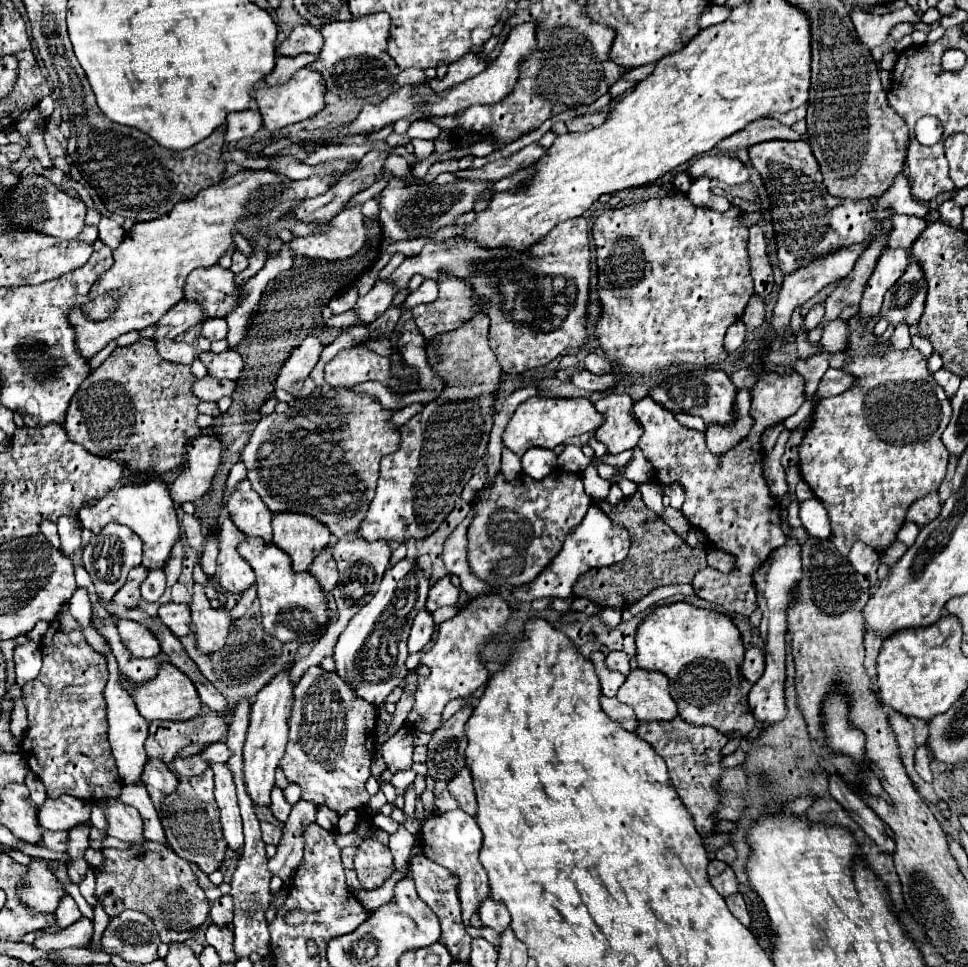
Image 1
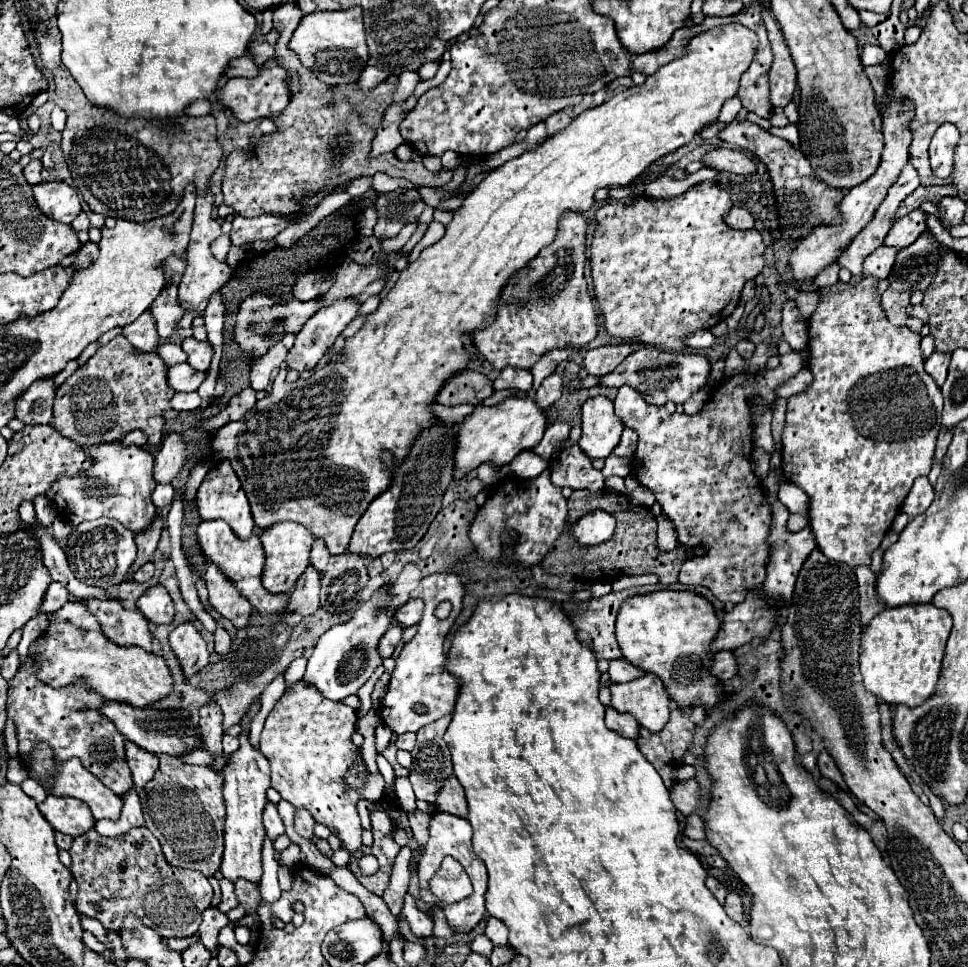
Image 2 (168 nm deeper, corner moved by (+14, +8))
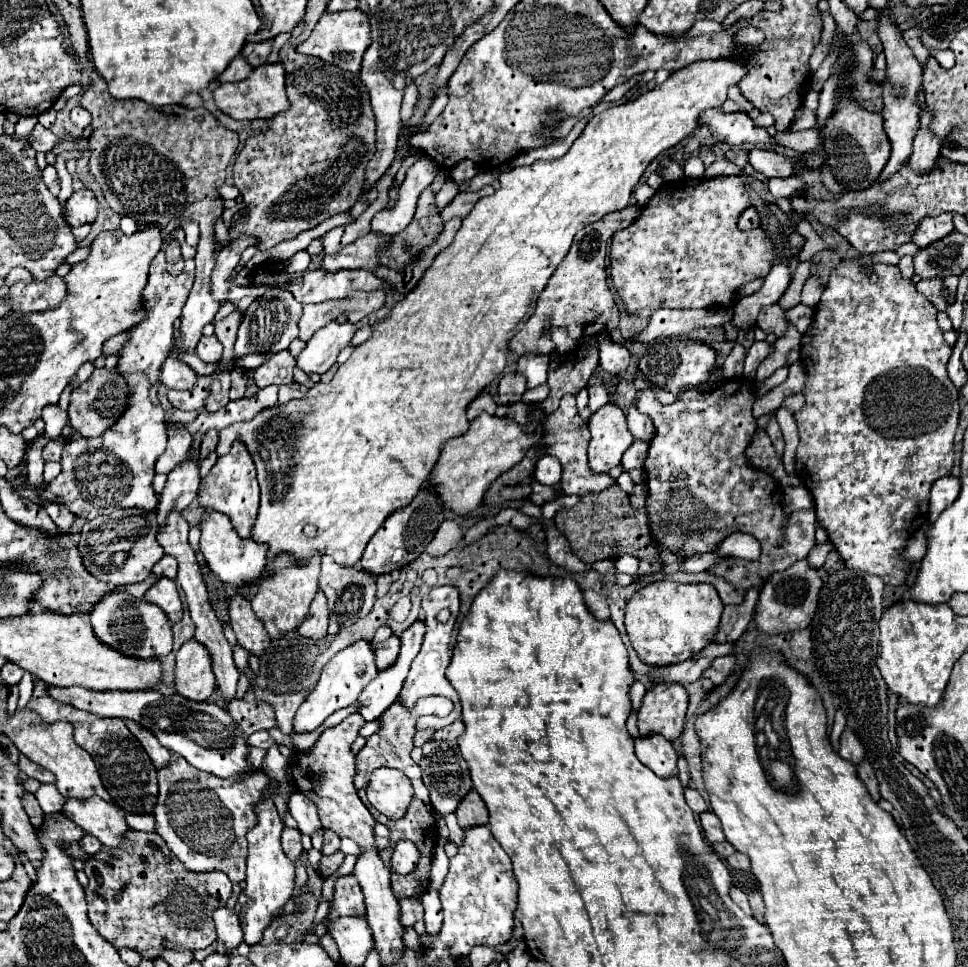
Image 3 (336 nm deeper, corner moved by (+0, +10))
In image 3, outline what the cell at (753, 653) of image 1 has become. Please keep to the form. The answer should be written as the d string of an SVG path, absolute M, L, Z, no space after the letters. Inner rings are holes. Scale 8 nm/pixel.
M721 656L715 658L713 664L703 672L703 678L709 678L715 686L723 684L727 676L731 676L735 670L735 656Z

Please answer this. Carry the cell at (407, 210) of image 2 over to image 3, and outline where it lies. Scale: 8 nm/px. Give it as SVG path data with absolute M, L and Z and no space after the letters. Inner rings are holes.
M367 234L363 238L357 238L353 244L345 246L337 256L325 256L323 270L335 272L339 268L363 268L369 272L375 272L379 262L375 260L375 248L379 244L387 244L391 240L389 234Z

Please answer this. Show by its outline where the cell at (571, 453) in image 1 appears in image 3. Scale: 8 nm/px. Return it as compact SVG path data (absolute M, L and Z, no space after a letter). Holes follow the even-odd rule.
M631 404L629 412L627 412L627 422L629 422L629 430L631 430L631 434L633 434L635 440L649 442L653 438L651 418L645 416L645 414L639 414L639 410L635 408L635 404Z

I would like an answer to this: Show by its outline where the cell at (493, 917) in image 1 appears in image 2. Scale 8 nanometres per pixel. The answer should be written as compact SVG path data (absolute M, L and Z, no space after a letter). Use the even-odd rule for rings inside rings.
M487 918L485 936L493 942L493 946L507 946L507 926L501 924L501 920L497 918Z

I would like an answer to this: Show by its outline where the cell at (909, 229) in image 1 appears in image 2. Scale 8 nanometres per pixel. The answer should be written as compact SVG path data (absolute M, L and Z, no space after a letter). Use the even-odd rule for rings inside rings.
M917 208L917 210L909 212L905 218L897 220L897 222L891 226L891 230L889 230L887 238L885 238L885 246L893 246L893 248L897 248L897 250L907 248L907 246L911 246L925 230L927 230L927 214L925 214L921 208Z

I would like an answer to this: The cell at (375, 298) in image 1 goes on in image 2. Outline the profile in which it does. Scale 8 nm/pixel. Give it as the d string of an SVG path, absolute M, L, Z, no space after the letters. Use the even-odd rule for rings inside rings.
M335 302L325 310L319 310L315 316L307 320L303 330L295 336L295 346L287 354L287 366L303 372L315 368L325 350L333 346L337 336L345 330L345 326L357 316L357 302Z

